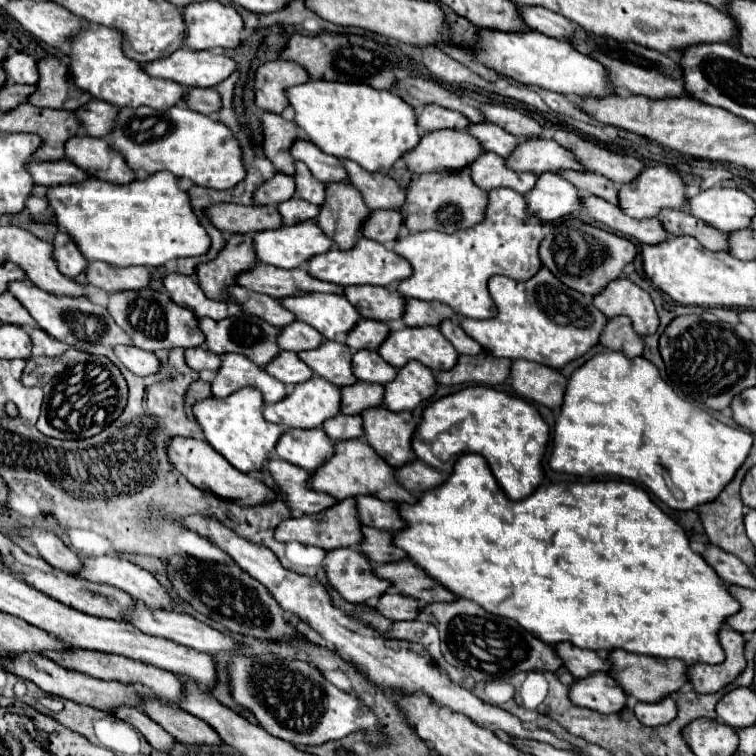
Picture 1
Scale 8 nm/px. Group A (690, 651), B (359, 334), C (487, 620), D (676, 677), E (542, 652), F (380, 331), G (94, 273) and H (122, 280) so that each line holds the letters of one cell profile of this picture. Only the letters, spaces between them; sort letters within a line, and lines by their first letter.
A
B F
C E
D
G H

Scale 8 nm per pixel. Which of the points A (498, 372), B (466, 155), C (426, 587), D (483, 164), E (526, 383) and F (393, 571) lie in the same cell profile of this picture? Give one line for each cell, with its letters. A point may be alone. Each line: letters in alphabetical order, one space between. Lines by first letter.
A
B
C F
D
E

